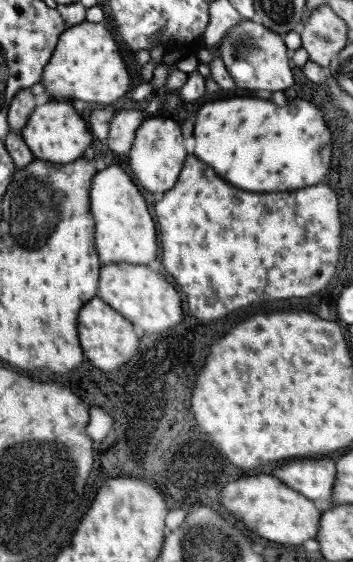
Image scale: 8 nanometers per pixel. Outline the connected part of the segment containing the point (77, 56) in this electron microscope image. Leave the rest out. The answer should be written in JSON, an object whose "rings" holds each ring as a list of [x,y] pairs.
{"rings":[[[83,20],[76,25],[67,27],[58,36],[54,51],[48,63],[43,67],[40,83],[52,99],[80,99],[89,105],[90,103],[110,104],[132,89],[124,59],[118,51],[116,41],[112,39],[112,33],[106,29],[103,21],[90,23]]]}

